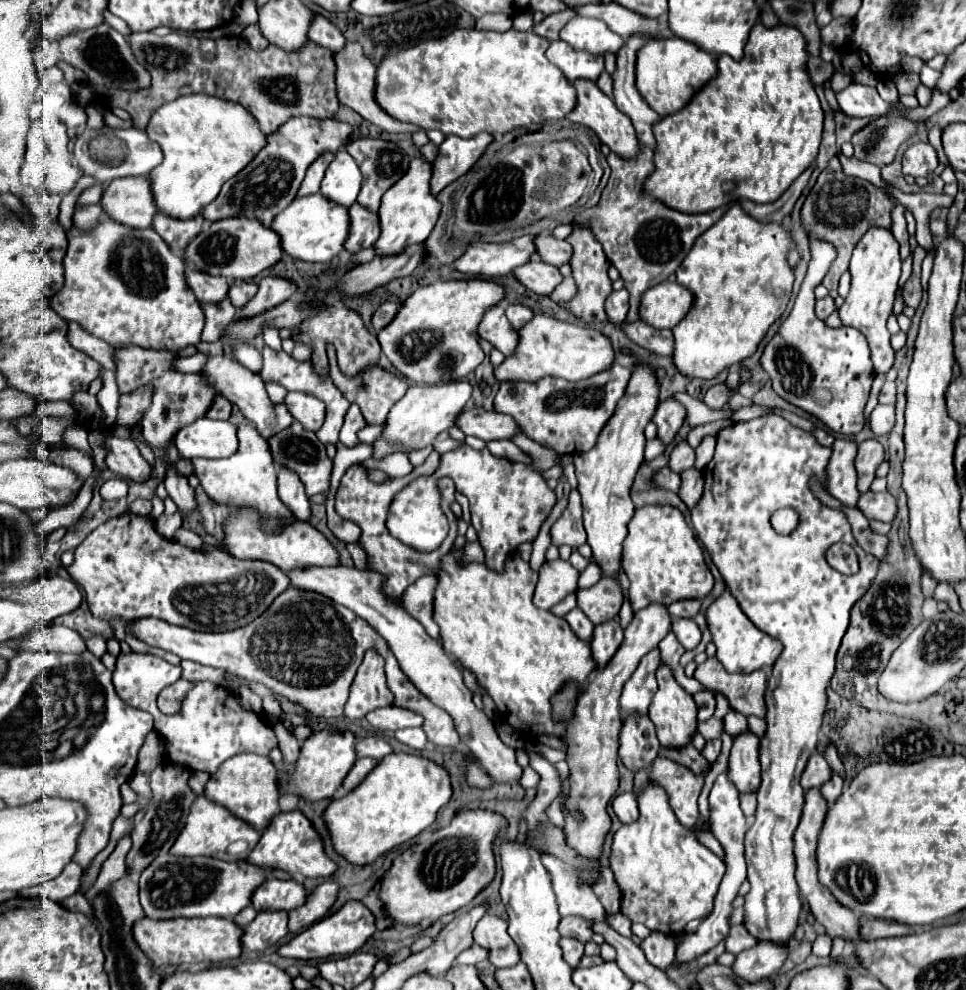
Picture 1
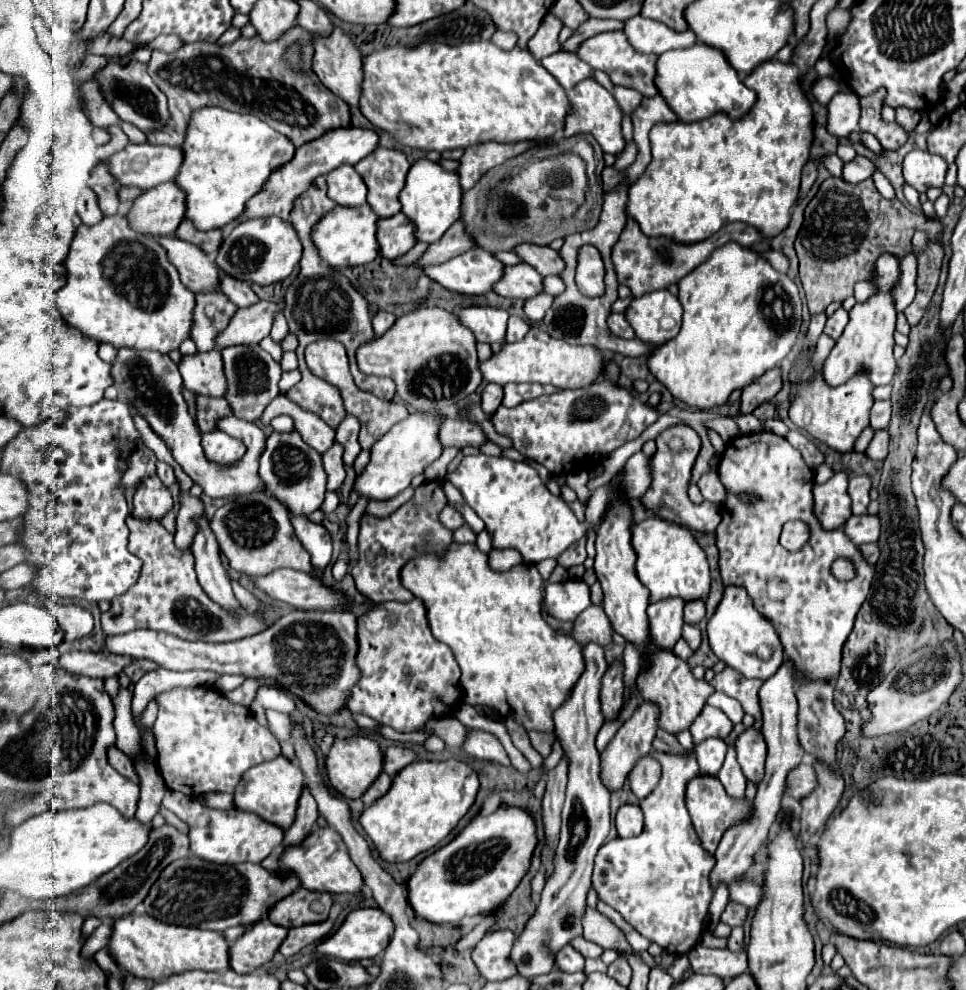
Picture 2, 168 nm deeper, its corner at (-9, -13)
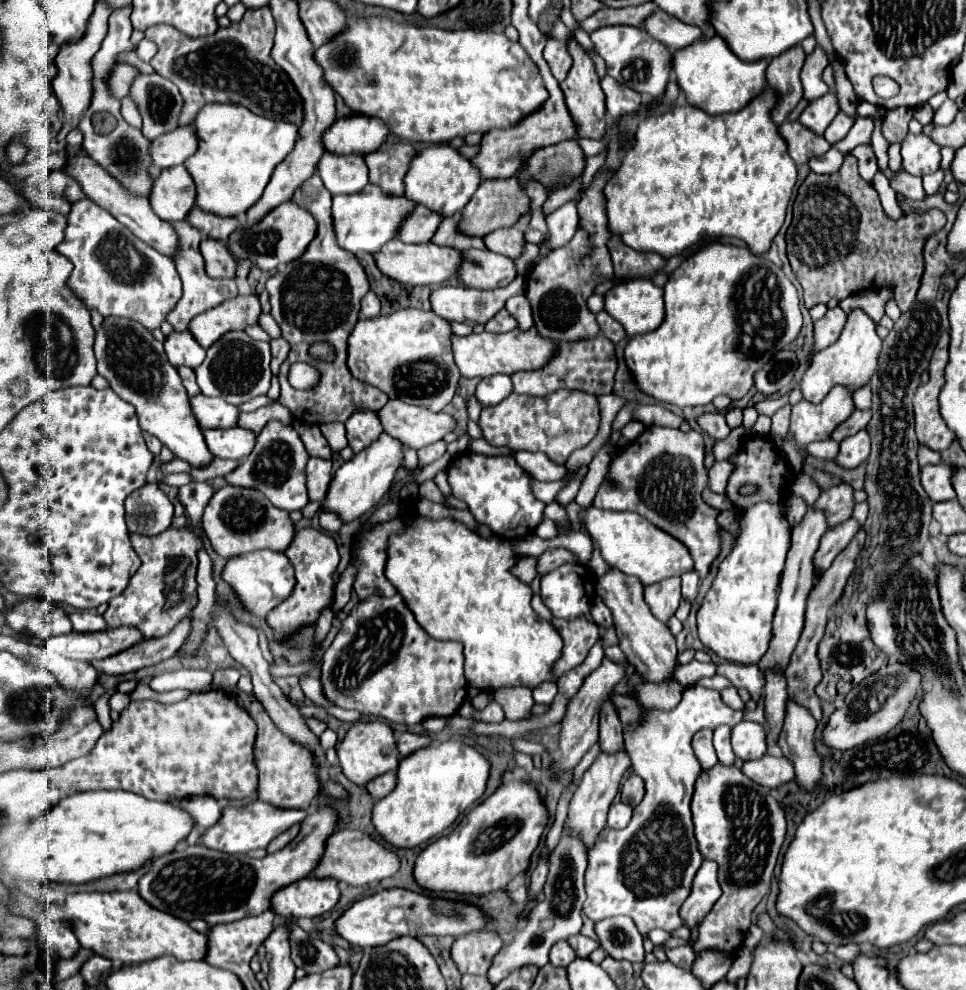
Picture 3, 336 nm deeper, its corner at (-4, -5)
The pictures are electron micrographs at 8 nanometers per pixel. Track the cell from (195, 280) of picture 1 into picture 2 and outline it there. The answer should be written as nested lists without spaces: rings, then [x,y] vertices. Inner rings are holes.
[[[158,236],[156,240],[168,252],[168,260],[176,266],[182,284],[190,292],[218,290],[216,264],[202,250],[178,240],[176,236]]]

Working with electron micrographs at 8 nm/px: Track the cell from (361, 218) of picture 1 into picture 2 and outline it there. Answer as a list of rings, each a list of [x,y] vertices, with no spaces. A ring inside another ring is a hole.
[[[400,212],[390,218],[378,220],[378,242],[380,242],[380,254],[384,258],[400,258],[404,256],[414,244],[414,224]]]

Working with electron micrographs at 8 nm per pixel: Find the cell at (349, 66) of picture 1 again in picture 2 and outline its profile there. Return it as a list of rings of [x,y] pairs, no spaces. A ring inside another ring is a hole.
[[[334,26],[330,36],[314,36],[314,66],[312,70],[320,78],[320,82],[332,90],[338,98],[342,98],[350,106],[358,106],[360,100],[360,84],[362,84],[362,52],[356,48],[354,40],[348,32]]]

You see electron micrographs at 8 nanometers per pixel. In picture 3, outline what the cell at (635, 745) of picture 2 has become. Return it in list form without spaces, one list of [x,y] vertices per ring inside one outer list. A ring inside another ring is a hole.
[[[621,748],[619,752],[601,752],[597,756],[597,760],[587,768],[587,772],[583,774],[583,780],[571,800],[571,806],[569,806],[569,816],[565,820],[565,826],[573,828],[575,834],[579,834],[587,848],[593,846],[593,840],[597,836],[597,832],[601,832],[601,828],[605,828],[607,824],[607,812],[609,812],[609,806],[613,802],[613,798],[617,796],[617,790],[619,790],[619,784],[621,784],[621,778],[623,774],[631,768],[631,758],[629,758],[629,752],[627,748]]]

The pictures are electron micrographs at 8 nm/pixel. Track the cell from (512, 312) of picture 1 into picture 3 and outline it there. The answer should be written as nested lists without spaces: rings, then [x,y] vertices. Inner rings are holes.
[[[503,308],[499,310],[487,324],[485,324],[485,330],[489,332],[509,332],[509,330],[515,330],[517,328],[517,320]]]

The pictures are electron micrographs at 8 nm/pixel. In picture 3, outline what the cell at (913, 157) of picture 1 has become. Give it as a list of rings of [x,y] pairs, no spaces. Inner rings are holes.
[[[907,134],[907,138],[901,144],[901,156],[903,170],[913,176],[933,174],[937,172],[941,162],[939,146],[925,134]]]

